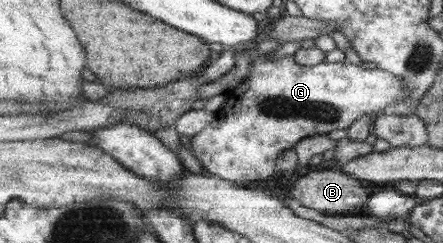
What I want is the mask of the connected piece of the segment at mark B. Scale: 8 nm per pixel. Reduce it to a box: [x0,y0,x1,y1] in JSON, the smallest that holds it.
[285,170,371,215]

